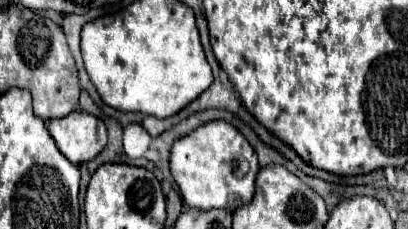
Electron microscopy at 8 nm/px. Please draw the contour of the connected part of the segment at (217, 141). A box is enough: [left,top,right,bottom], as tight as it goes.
[170,120,258,210]

